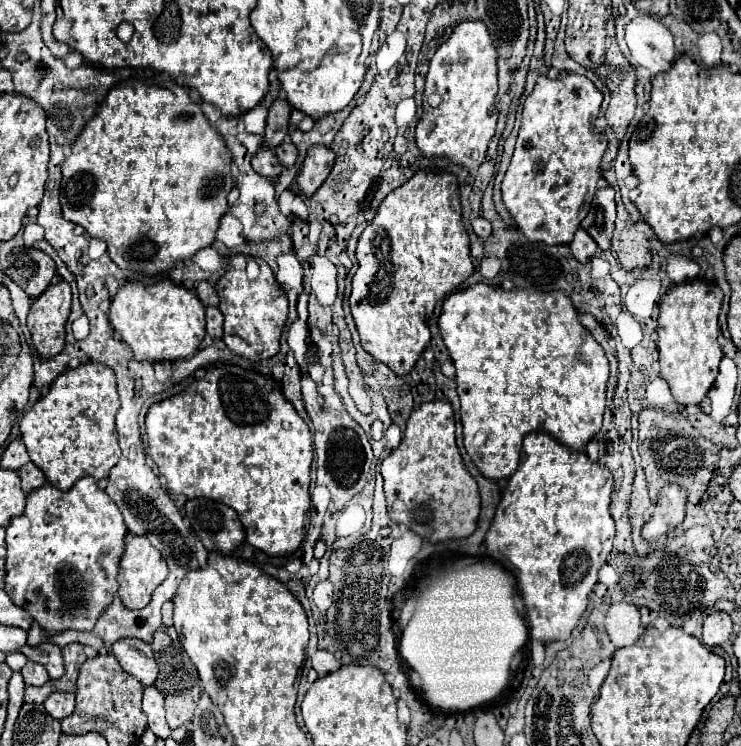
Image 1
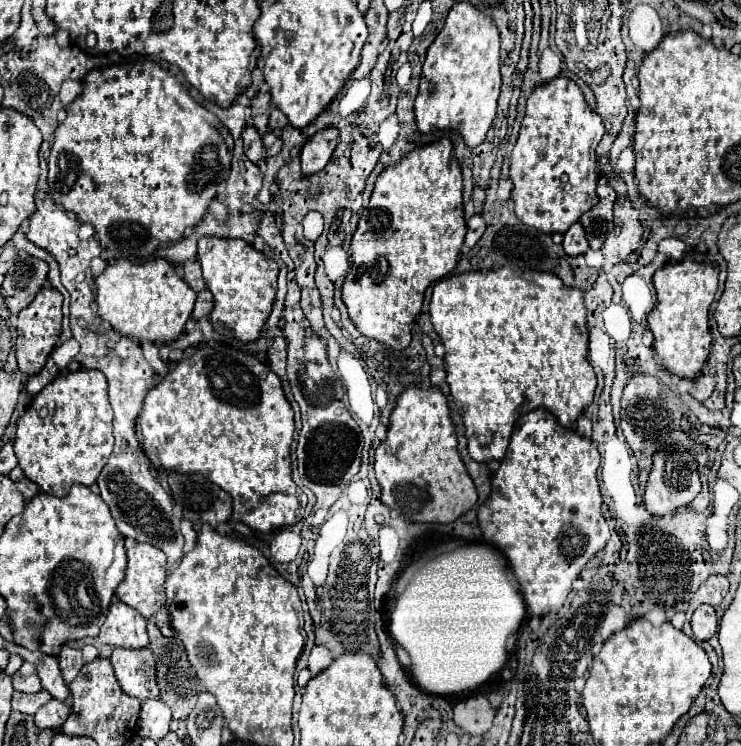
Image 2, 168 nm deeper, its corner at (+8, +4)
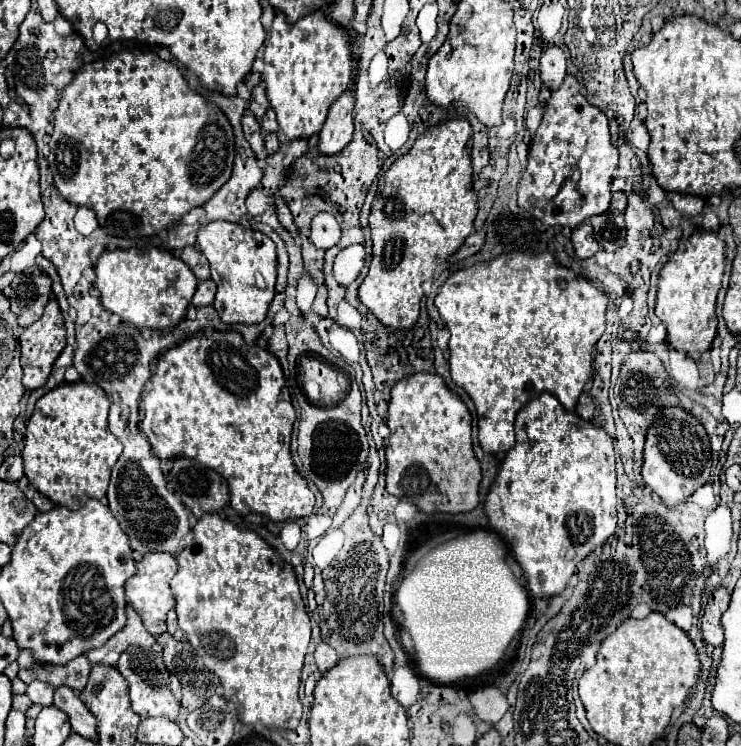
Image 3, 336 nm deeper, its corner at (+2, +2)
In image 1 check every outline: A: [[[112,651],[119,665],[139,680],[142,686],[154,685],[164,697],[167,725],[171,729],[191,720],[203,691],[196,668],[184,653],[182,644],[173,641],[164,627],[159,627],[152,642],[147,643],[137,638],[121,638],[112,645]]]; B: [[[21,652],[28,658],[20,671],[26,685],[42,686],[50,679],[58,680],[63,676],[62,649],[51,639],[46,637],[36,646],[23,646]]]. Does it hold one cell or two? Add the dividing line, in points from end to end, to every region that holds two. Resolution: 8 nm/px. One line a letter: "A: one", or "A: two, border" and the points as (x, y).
A: two, border (150, 643), (157, 666), (157, 676), (154, 684)
B: two, border (28, 660), (31, 659), (40, 663), (46, 669), (50, 678)

